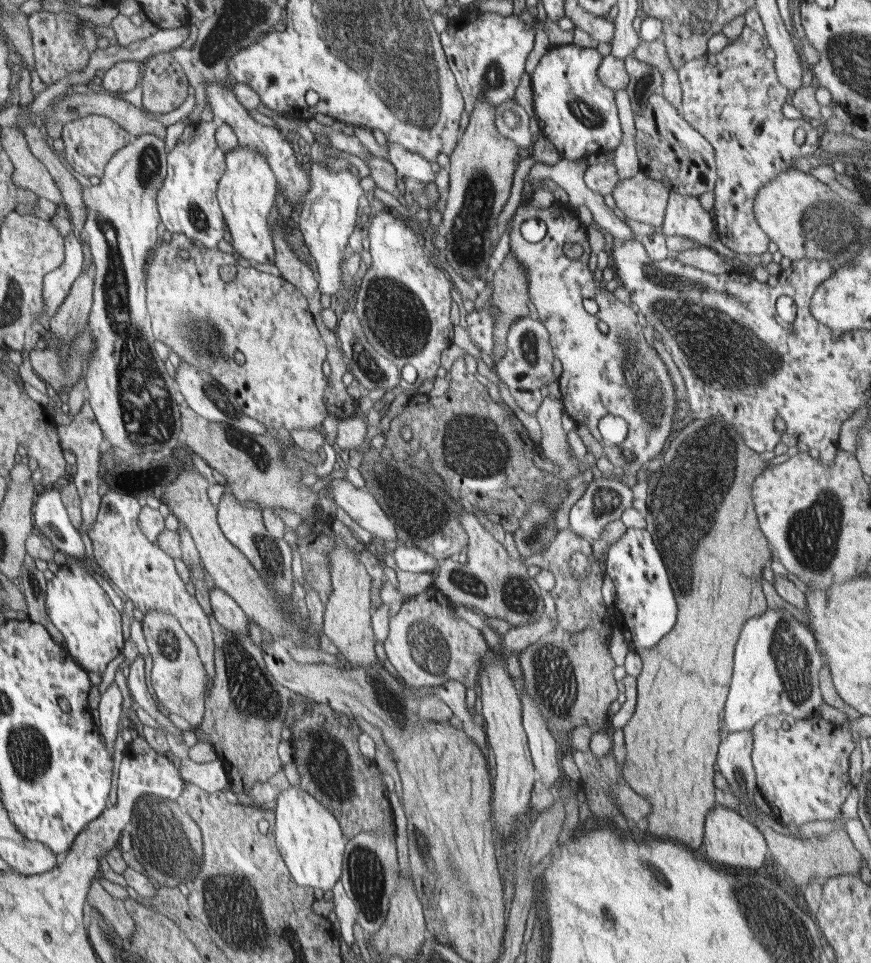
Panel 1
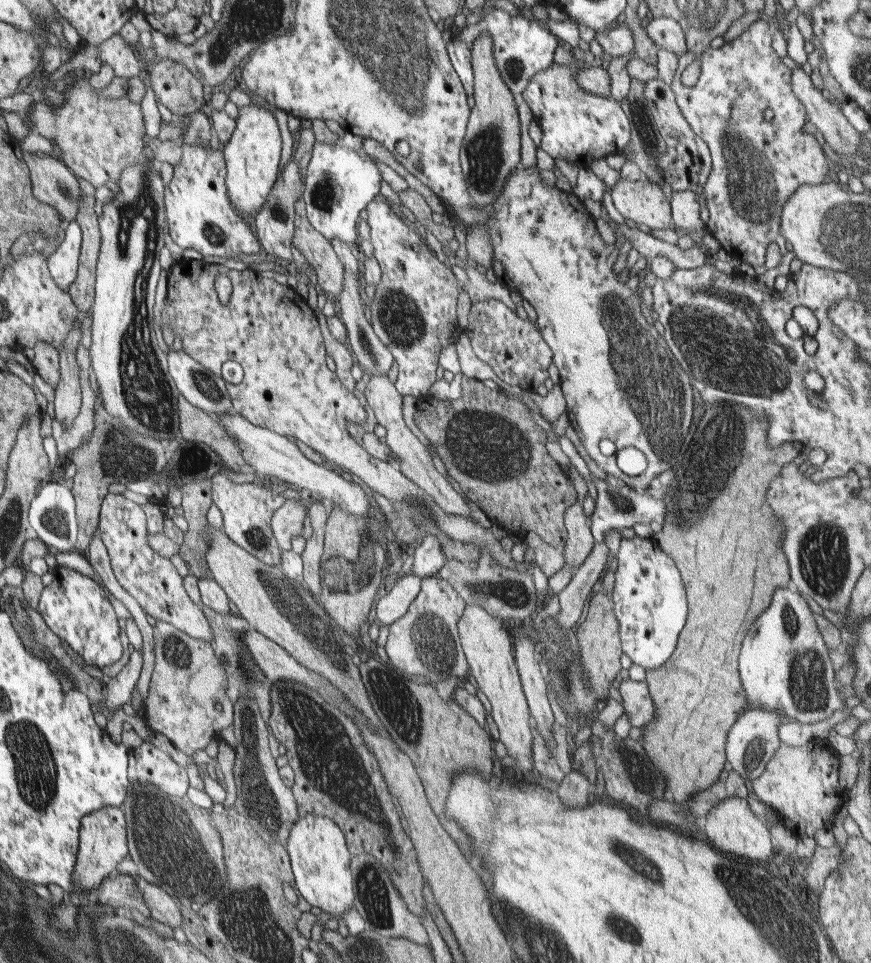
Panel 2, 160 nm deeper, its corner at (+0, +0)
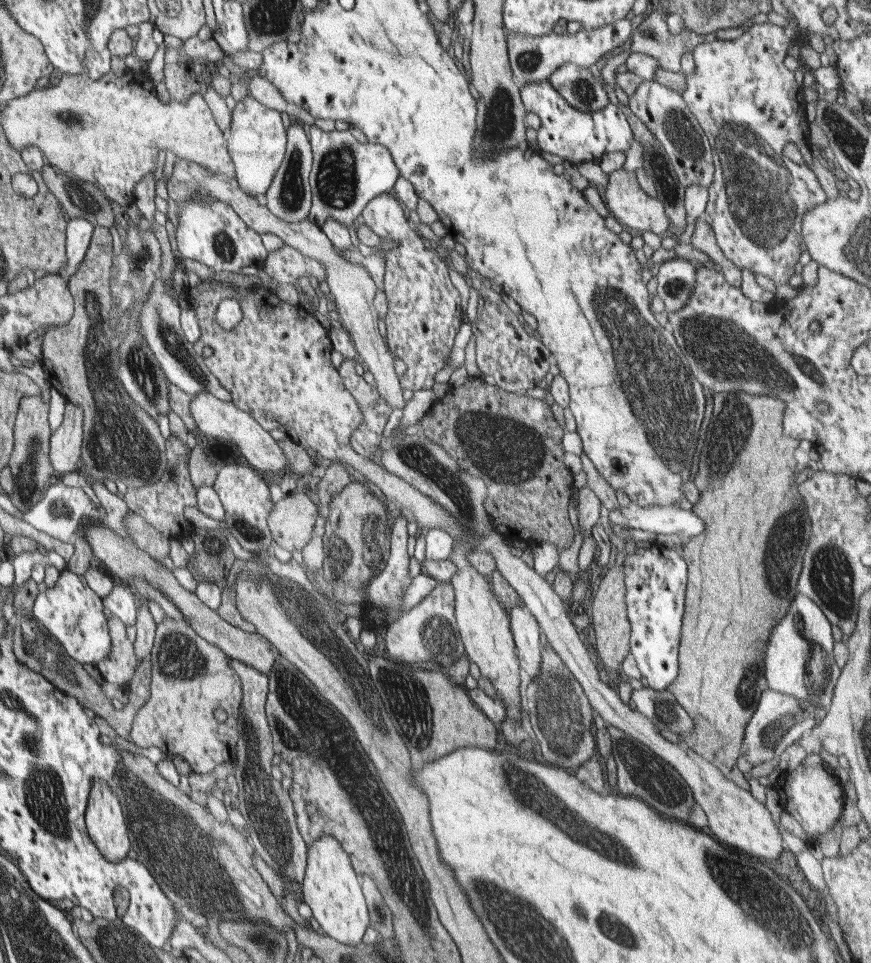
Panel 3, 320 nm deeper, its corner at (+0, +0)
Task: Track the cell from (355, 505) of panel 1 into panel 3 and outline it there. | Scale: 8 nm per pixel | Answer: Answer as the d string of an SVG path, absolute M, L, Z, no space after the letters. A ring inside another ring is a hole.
M199 392L191 397L190 412L196 421L197 431L188 433L188 444L194 446L198 435L206 436L210 440L224 440L227 443L234 443L244 456L248 456L247 464L257 472L269 472L271 474L289 474L287 472L287 460L270 433L251 415L238 408L232 401L220 400L211 392Z

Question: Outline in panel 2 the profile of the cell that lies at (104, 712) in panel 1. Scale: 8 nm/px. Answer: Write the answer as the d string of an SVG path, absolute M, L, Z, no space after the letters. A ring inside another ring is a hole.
M142 651L131 652L124 668L108 682L105 700L106 708L111 712L111 716L114 710L122 709L122 705L131 702L132 692L134 692L142 664L144 664L141 654Z

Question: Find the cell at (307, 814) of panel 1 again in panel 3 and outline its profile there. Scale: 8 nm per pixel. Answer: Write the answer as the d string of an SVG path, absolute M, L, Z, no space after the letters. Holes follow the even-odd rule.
M332 835L307 845L307 867L301 892L321 930L342 944L358 944L370 925L368 905L348 853Z

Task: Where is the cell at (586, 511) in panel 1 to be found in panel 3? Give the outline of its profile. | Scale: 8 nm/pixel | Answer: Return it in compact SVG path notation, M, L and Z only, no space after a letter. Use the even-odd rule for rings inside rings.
M631 502L609 514L609 522L617 528L632 528L655 532L656 534L677 534L683 539L698 536L705 529L702 520L691 509L682 509L676 504L670 506L640 506Z

